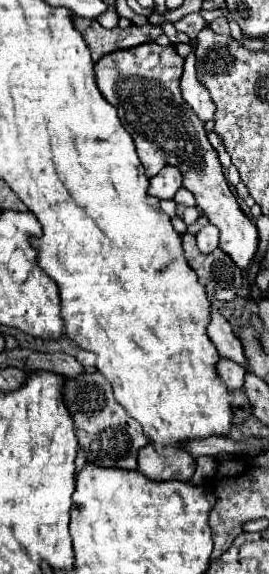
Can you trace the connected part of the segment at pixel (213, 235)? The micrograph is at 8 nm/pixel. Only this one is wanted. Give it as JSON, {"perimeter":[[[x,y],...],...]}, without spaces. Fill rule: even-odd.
{"perimeter":[[[207,225],[197,233],[197,249],[201,253],[211,253],[215,251],[219,245],[219,231],[215,229],[215,225]]]}

